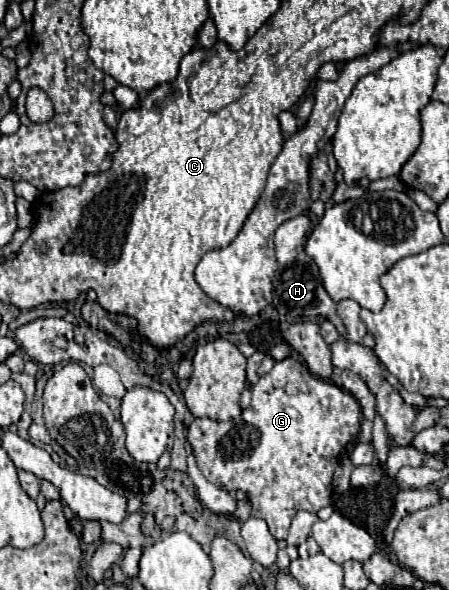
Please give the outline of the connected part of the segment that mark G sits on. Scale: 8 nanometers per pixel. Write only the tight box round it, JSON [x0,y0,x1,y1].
[187,358,361,540]

